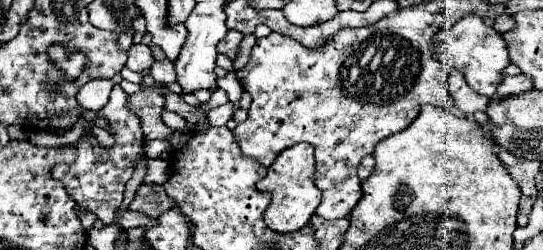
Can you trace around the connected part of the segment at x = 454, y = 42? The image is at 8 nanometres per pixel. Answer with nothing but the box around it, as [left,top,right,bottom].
[435,16,509,98]

